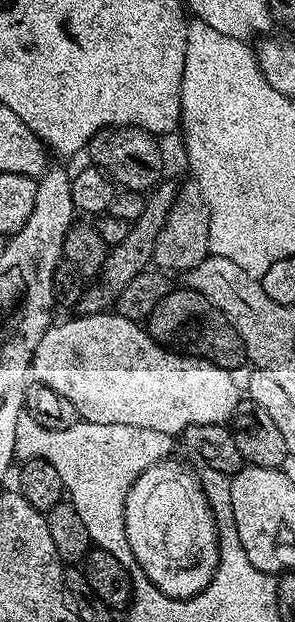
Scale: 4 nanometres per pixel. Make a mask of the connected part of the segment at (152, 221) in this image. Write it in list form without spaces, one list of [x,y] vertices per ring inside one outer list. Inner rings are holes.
[[[161,179],[155,188],[147,193],[144,212],[137,220],[131,221],[126,238],[122,242],[111,245],[104,267],[95,277],[96,288],[85,287],[82,291],[79,311],[84,314],[103,312],[111,309],[116,303],[116,296],[133,278],[138,278],[152,264],[154,242],[158,242],[158,234],[162,234],[162,226],[166,226],[166,218],[170,214],[170,206],[174,206],[174,198],[178,191],[177,181]]]

